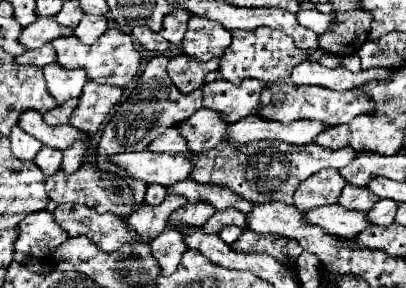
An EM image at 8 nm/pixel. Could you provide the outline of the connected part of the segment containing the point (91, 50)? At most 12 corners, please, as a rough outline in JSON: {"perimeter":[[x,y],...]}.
{"perimeter":[[108,29],[94,45],[58,37],[56,65],[84,69],[88,81],[128,87],[140,51]]}

